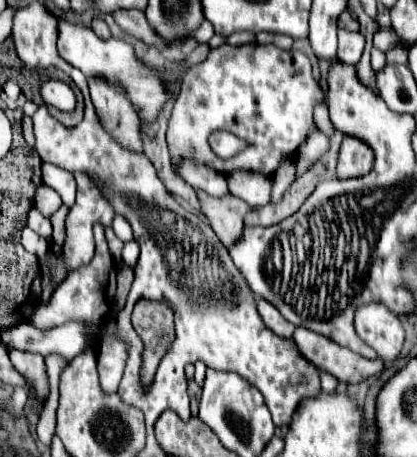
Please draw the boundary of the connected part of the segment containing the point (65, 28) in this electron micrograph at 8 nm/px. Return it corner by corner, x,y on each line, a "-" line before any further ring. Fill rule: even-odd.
65,17
59,19
59,55
69,61
71,65
75,65
77,69
81,69
87,77
89,75
101,75
107,77
109,81
119,81
123,83
129,99
135,105
135,111
139,113
139,119
145,123
151,123
157,119
161,107
165,105
165,101
169,99
169,93
163,85
163,79
159,75
159,71
143,67
135,55
129,43
121,41
121,39
99,39
91,27
85,27
81,23
71,23

